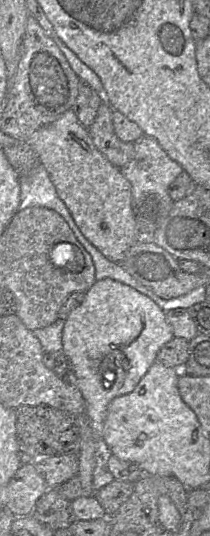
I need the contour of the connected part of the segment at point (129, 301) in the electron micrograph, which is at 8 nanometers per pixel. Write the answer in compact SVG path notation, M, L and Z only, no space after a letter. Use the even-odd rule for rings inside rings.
M103 279L97 280L91 288L85 292L85 298L83 302L73 309L68 318L65 321L63 334L62 334L62 343L63 343L63 352L70 358L73 366L73 372L76 376L76 386L81 391L83 398L85 400L86 410L85 413L87 414L90 422L91 427L94 433L102 439L103 435L103 428L104 428L104 421L106 418L107 408L109 403L118 396L122 396L125 394L131 393L142 377L146 374L150 366L157 361L157 354L159 350L164 346L167 342L172 340L174 337L173 330L171 325L168 323L166 319L166 312L161 309L152 299L148 296L140 293L139 291L135 290L134 288L130 287L129 285L123 284L119 281L113 279ZM111 358L114 361L113 366L107 366L107 359Z

